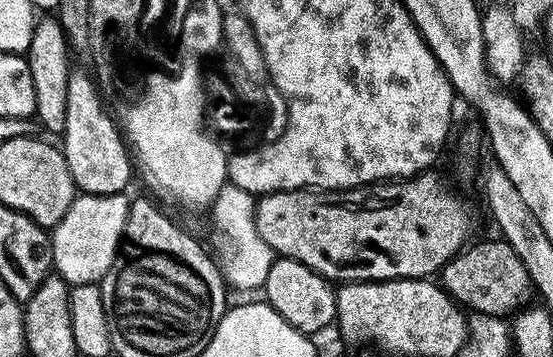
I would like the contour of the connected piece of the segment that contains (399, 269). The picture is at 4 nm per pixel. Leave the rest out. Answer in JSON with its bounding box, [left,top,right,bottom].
[254,171,472,283]

